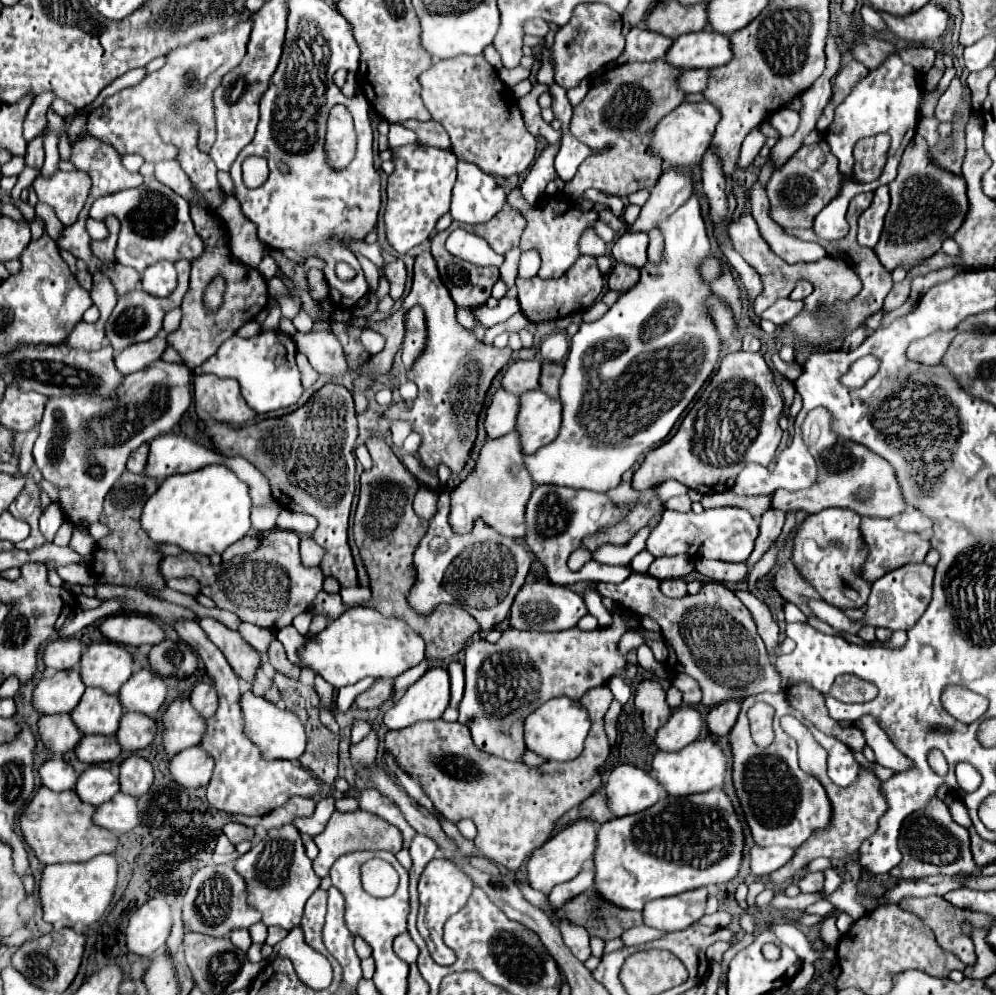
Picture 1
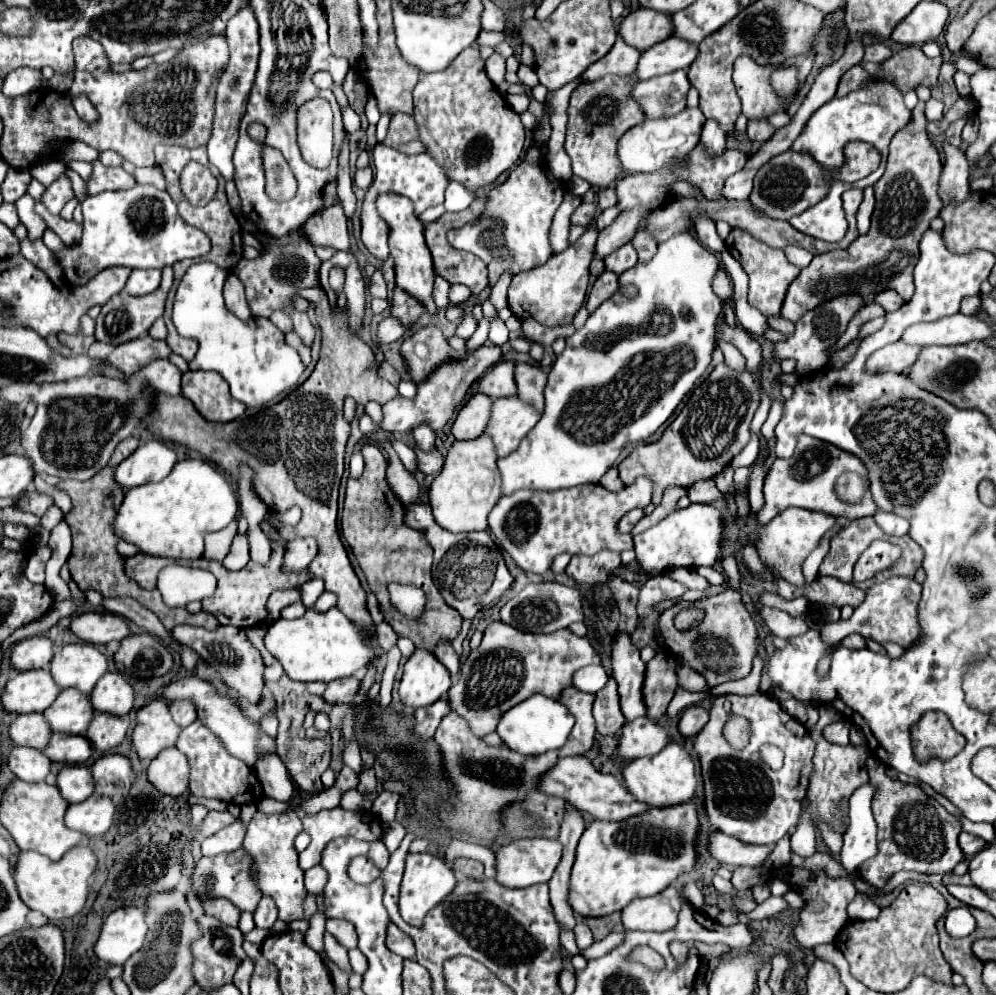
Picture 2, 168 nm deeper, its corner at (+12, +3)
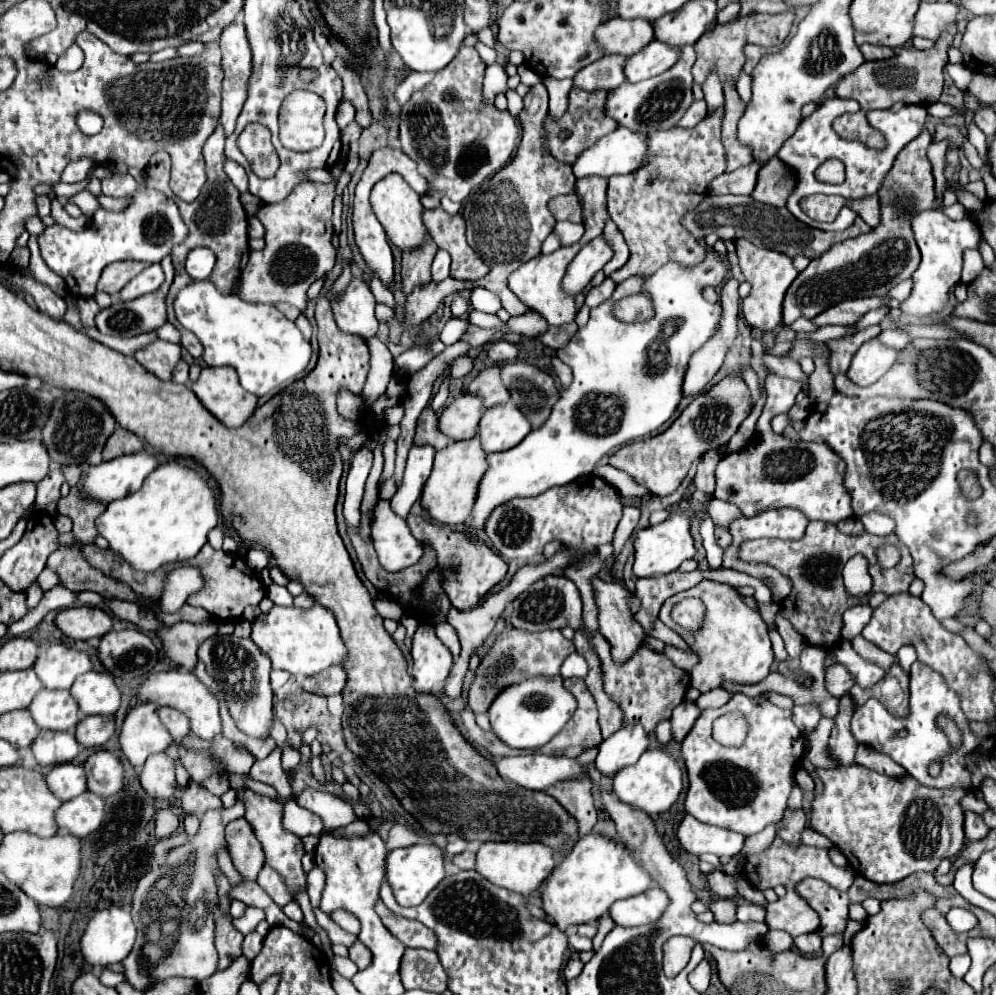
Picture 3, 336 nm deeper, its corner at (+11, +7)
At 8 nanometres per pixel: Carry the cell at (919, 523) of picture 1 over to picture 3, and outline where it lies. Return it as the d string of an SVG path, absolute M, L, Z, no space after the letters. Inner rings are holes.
M868 512L868 514L864 514L860 520L862 520L866 532L878 534L878 536L888 536L888 534L894 532L894 520L890 520L886 514Z

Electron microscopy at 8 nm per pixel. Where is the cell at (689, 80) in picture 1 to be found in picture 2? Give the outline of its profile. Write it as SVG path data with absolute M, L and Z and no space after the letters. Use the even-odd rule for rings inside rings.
M681 70L637 82L631 96L643 110L645 120L657 120L679 114L687 106L689 88L691 84L687 80L687 72Z

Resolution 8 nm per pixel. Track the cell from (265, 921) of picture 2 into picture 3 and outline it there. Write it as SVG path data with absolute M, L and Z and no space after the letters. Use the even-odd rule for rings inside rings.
M270 866L262 868L262 872L258 876L258 884L274 900L274 904L278 904L280 908L284 908L292 900L286 886L284 886L284 882L282 882L282 878Z

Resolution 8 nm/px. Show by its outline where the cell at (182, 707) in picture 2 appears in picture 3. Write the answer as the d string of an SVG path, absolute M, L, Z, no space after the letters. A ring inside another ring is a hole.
M160 708L158 714L160 714L162 724L170 730L174 740L178 740L190 732L190 722L186 720L186 716L182 716L182 712L178 712L174 708Z

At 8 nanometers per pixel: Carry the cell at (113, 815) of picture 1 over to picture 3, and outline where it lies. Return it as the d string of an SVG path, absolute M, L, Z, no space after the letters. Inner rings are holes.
M92 792L64 802L56 812L56 822L70 834L84 838L100 828L104 818L104 798Z

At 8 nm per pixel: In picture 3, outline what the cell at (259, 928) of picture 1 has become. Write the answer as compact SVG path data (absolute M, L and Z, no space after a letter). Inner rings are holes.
M246 908L244 916L234 920L234 928L242 934L250 934L250 932L254 932L254 928L258 926L260 920L264 920L264 912L260 908Z

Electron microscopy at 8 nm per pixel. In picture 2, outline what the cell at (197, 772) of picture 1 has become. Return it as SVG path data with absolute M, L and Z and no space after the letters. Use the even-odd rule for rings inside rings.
M177 748L159 752L159 756L147 768L147 780L165 796L181 796L189 784L189 762Z

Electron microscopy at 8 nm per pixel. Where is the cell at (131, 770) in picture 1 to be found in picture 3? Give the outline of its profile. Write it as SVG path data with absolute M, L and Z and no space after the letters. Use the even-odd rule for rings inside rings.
M108 750L94 752L84 764L88 790L98 796L112 796L124 788L124 766L120 758Z

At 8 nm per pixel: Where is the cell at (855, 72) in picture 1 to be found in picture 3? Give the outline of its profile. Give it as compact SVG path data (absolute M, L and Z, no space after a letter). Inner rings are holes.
M957 23L950 24L946 32L936 40L936 44L930 50L916 50L916 48L904 48L894 58L888 60L876 60L876 62L864 62L854 72L844 76L836 84L836 96L838 98L854 98L860 102L862 110L882 110L894 106L898 100L906 100L912 104L932 104L938 102L942 94L942 82L944 82L944 66L948 62L948 48L958 32Z

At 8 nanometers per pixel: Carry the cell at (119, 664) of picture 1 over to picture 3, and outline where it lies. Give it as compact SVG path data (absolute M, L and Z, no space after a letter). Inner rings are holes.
M54 644L38 654L34 664L38 678L48 690L70 690L76 676L94 670L92 658L84 650Z

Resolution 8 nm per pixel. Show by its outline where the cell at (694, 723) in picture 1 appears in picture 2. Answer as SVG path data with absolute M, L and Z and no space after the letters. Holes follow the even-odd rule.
M643 716L623 726L623 732L617 740L617 756L629 762L643 756L653 756L665 748L667 742L669 736L665 728Z

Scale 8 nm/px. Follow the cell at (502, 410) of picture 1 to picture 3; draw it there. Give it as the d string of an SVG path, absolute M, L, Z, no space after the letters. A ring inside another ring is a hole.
M464 394L442 410L440 430L452 440L474 438L478 434L482 412L484 412L482 400L478 400L478 396Z

